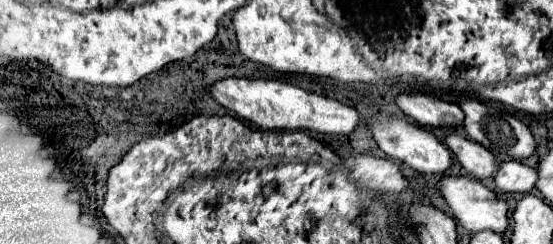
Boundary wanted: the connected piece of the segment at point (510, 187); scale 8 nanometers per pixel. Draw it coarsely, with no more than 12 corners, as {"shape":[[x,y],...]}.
{"shape":[[519,161],[501,163],[495,173],[505,193],[529,193],[537,169]]}

